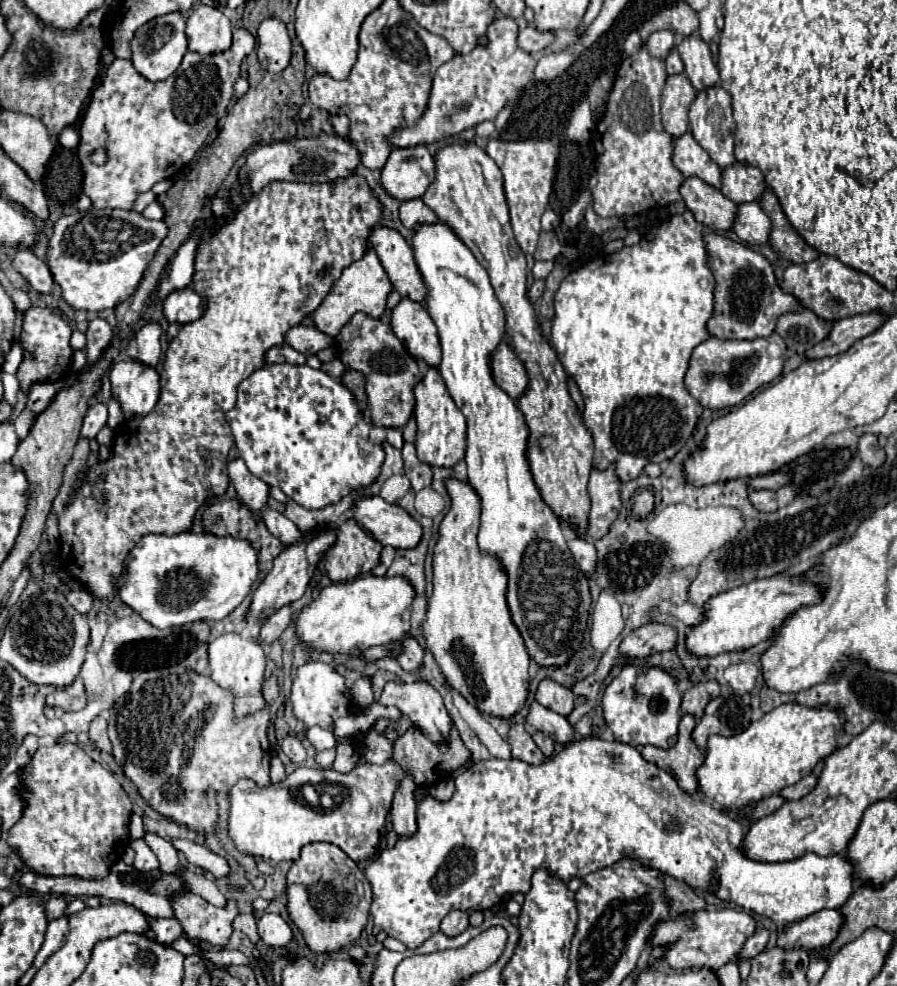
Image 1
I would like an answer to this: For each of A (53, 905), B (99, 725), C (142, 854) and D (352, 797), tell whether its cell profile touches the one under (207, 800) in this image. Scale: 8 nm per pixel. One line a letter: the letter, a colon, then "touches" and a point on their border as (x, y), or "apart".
A: apart
B: touches (108, 736)
C: apart
D: touches (250, 779)

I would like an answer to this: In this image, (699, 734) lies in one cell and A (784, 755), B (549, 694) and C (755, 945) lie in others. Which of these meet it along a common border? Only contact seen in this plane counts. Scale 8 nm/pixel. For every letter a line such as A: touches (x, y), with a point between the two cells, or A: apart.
A: touches (725, 736)
B: apart
C: apart

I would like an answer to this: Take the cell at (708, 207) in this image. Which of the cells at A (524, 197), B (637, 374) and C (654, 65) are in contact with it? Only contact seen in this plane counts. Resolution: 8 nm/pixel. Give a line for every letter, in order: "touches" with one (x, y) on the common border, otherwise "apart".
A: apart
B: touches (696, 218)
C: touches (679, 189)

